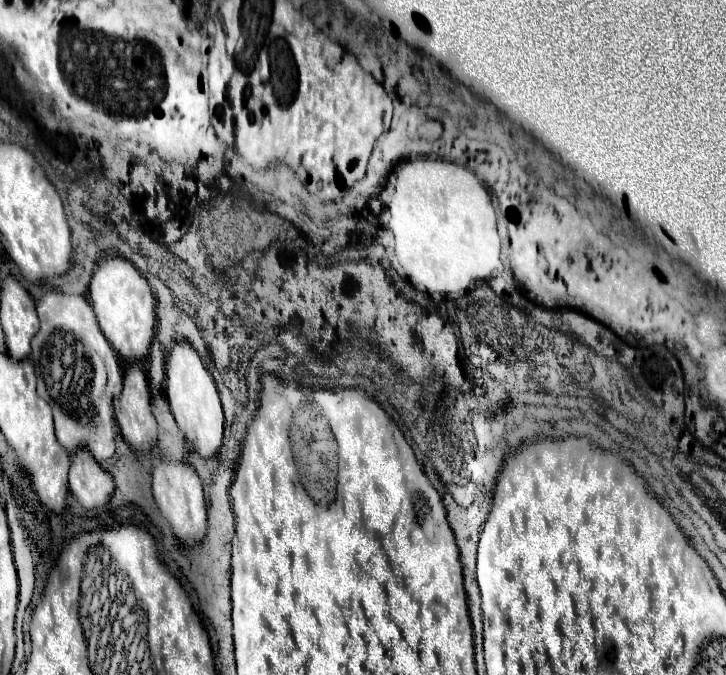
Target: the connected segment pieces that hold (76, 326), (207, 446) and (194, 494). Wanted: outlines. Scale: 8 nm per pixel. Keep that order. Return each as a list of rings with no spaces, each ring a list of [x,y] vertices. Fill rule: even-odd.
[[[48,290],[36,304],[38,318],[40,318],[40,330],[32,338],[32,354],[30,360],[36,368],[38,376],[38,392],[40,396],[52,406],[54,412],[54,426],[56,426],[56,438],[62,444],[62,448],[72,456],[80,448],[86,448],[98,464],[104,464],[114,456],[116,450],[116,420],[114,420],[114,398],[120,396],[122,390],[122,368],[116,352],[104,338],[104,334],[98,328],[96,316],[92,312],[92,306],[84,296],[64,296],[56,290]]]
[[[176,342],[172,346],[172,352],[168,356],[168,374],[164,390],[170,410],[186,442],[200,458],[214,458],[220,452],[222,444],[222,406],[212,376],[204,368],[198,352],[188,342]]]
[[[158,460],[152,470],[152,490],[158,510],[166,518],[174,538],[186,548],[200,544],[200,540],[206,536],[206,500],[194,468],[190,468],[188,464],[172,464],[166,460]]]

